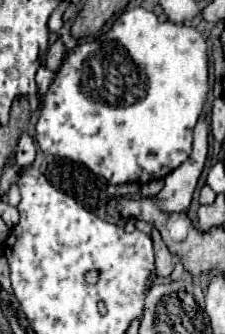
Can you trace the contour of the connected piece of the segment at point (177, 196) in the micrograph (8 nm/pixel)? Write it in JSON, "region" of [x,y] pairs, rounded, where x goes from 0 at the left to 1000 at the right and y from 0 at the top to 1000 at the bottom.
{"region":[[[893,353],[858,389],[858,455],[849,455],[840,479],[813,485],[813,497],[769,509],[733,533],[724,569],[698,581],[698,617],[724,635],[742,635],[742,641],[822,635],[831,641],[867,563],[876,563],[876,545],[884,545],[884,527],[911,497],[920,401],[929,401],[929,377],[920,377],[911,353]]]}

